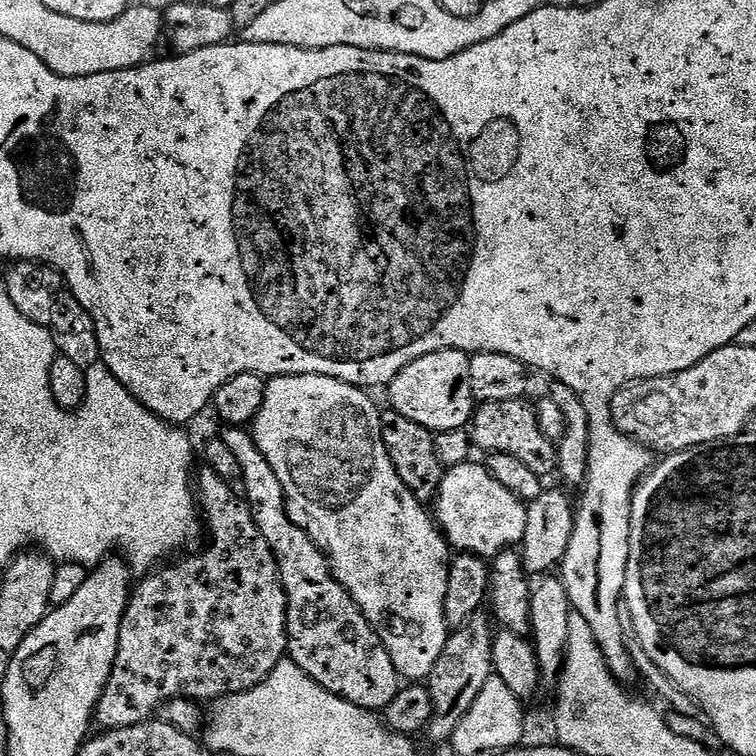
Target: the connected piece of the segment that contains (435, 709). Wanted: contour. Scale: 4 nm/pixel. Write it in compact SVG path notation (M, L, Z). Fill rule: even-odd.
M487 611L475 612L463 626L449 635L438 662L434 662L434 670L430 670L426 686L432 699L432 717L426 729L436 744L447 745L452 739L454 730L458 730L458 722L466 718L466 710L474 706L474 698L478 698L478 690L486 686L486 682L494 674L492 670L492 637L494 624Z

